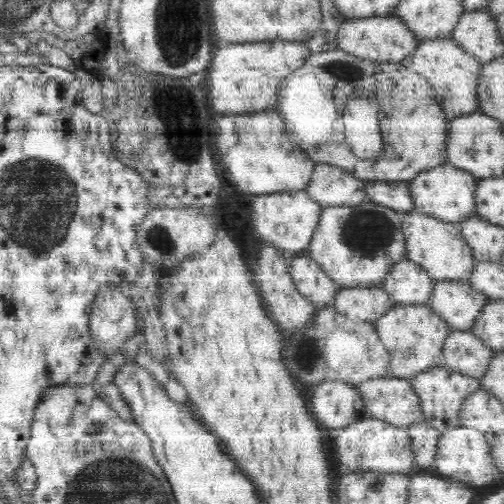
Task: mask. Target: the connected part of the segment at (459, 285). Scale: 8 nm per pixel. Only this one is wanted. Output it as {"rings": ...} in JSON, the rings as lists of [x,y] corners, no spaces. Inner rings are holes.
{"rings":[[[469,280],[438,281],[426,304],[440,319],[448,323],[451,331],[468,331],[476,316],[482,312],[489,299],[471,288]]]}

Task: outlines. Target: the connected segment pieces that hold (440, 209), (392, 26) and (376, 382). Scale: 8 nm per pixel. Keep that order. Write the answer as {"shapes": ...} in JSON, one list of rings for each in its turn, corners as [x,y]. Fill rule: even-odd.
{"shapes":[[[[444,164],[421,172],[408,182],[408,190],[414,203],[413,212],[424,213],[449,223],[458,223],[474,216],[478,207],[474,198],[477,178],[452,165]]],[[[381,16],[372,18],[343,20],[337,32],[336,46],[342,52],[356,56],[362,60],[383,63],[400,63],[416,50],[420,42],[416,35],[408,31],[404,21],[396,16]]],[[[376,377],[358,386],[366,416],[386,421],[394,426],[408,427],[422,421],[420,397],[408,379]]]]}

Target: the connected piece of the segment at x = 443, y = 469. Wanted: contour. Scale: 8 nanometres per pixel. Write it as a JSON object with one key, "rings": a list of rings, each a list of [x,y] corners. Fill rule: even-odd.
{"rings":[[[464,426],[446,430],[439,437],[436,458],[430,471],[437,476],[448,478],[452,481],[467,486],[478,488],[478,484],[488,484],[492,480],[502,480],[497,472],[494,459],[491,455],[491,438],[489,435]]]}

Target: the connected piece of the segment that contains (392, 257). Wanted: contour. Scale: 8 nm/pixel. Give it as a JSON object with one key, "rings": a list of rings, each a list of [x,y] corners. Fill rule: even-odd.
{"rings":[[[366,198],[358,206],[325,207],[320,214],[305,254],[322,267],[322,271],[341,288],[379,286],[390,269],[402,259],[404,254],[404,235],[400,231],[402,216],[388,207],[373,203]]]}

